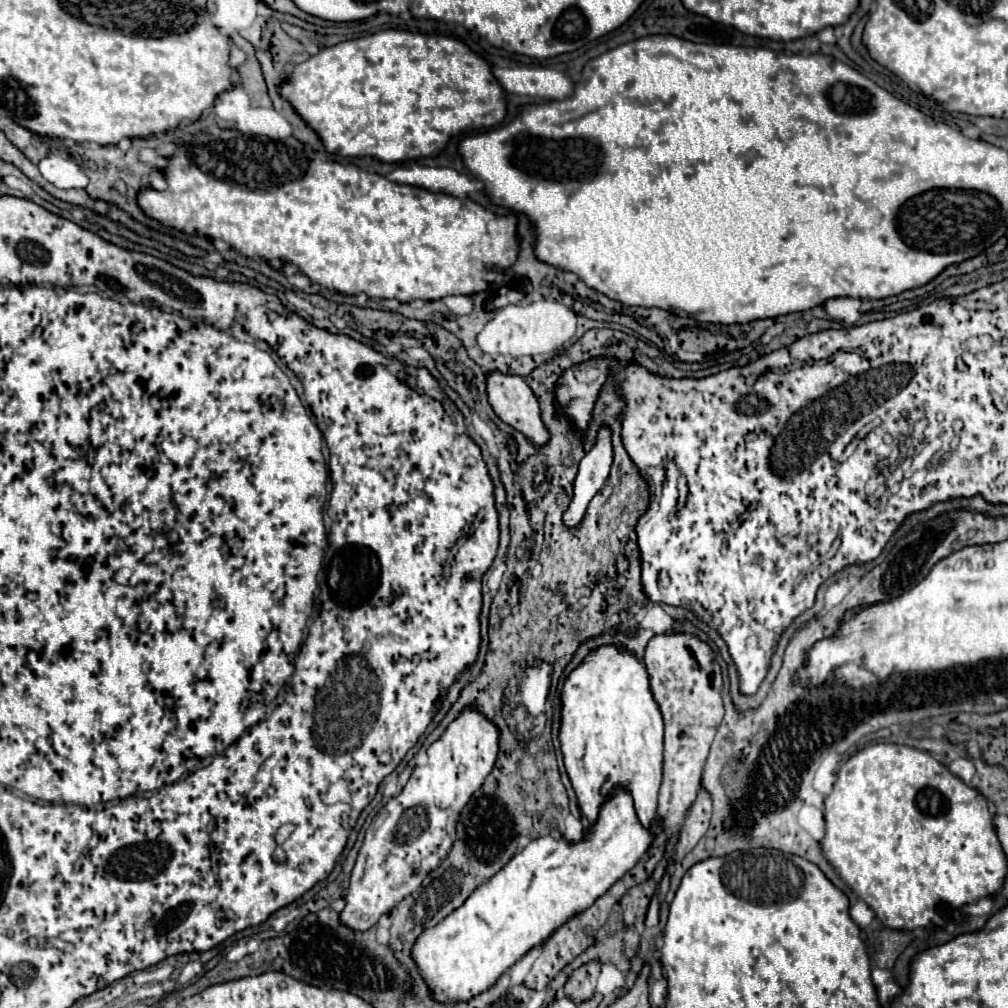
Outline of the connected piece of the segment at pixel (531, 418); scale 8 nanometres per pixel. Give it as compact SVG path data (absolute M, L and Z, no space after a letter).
M497 369L493 371L487 371L485 373L487 377L487 397L489 397L489 403L495 411L495 415L505 421L507 425L515 427L517 431L521 431L523 435L527 435L527 439L535 445L543 445L549 441L549 433L541 421L541 413L539 413L539 405L537 405L537 399L531 391L531 387L525 383L523 377L519 375L505 375Z

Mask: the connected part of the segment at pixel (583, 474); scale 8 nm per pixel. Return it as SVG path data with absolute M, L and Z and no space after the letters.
M601 431L601 441L597 441L597 445L589 451L589 455L585 455L579 463L579 471L573 483L573 497L567 505L567 511L563 513L563 525L567 529L581 527L589 501L597 495L597 489L603 487L609 475L609 467L613 461L611 457L613 457L613 449L609 441L609 433Z

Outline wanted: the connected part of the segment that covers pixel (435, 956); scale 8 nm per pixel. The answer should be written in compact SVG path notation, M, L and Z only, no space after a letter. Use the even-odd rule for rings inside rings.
M617 789L617 791L609 797L609 801L603 803L597 823L595 823L593 827L589 827L587 833L589 833L587 839L583 839L583 841L579 841L579 843L567 843L563 837L561 837L561 839L555 839L555 837L551 837L551 835L533 839L533 841L531 841L521 853L517 853L495 877L491 877L487 883L483 883L481 887L477 887L477 889L473 891L473 895L471 895L457 911L453 911L453 913L451 913L447 919L443 919L439 925L435 925L435 927L431 927L431 929L425 929L425 931L421 933L421 937L419 937L419 939L415 941L415 945L413 945L413 957L415 957L417 965L419 965L421 975L427 979L431 991L435 993L435 997L437 997L439 1001L467 1001L467 999L475 997L477 993L489 989L489 987L499 979L499 975L501 975L503 971L507 971L517 959L521 959L521 955L525 955L525 953L527 953L529 949L533 949L537 943L541 943L543 939L547 939L549 935L553 935L553 931L555 931L557 927L561 927L567 919L571 919L573 915L577 915L577 913L581 913L583 909L591 907L597 897L601 897L617 879L621 879L621 877L641 859L641 855L647 851L649 843L653 841L653 833L647 831L645 827L641 827L641 823L637 821L631 795L629 795L627 791L621 791L621 789Z

